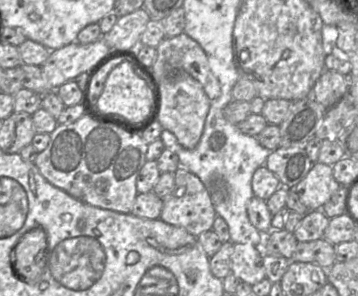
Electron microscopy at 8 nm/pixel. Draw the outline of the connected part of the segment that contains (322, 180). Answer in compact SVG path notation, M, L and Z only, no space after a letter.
M316 162L307 175L293 188L300 201L309 211L322 210L333 194L340 188L340 184L333 176L332 166Z

